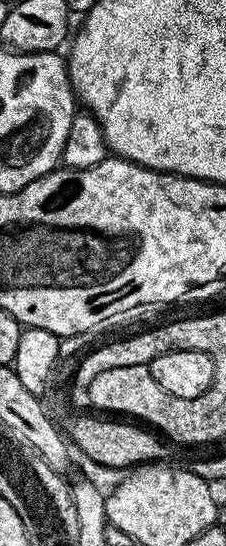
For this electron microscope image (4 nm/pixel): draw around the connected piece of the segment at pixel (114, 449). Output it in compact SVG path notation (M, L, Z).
M82 413L79 417L68 418L66 425L64 424L64 433L69 444L75 450L78 448L88 460L95 461L96 464L103 465L106 469L129 471L147 463L161 462L165 458L162 457L166 453L165 447L162 446L164 441L157 432L126 419L107 419L102 415L94 416L98 417L89 417L88 414Z

